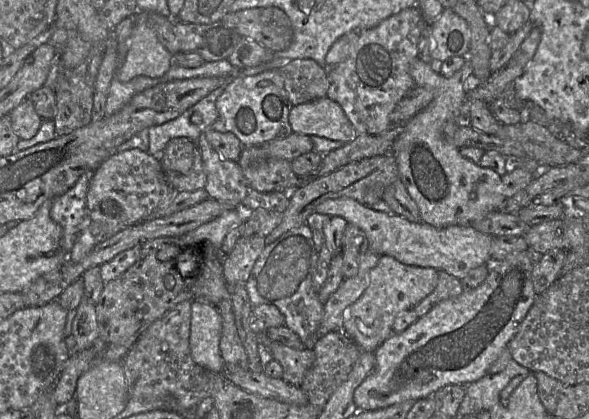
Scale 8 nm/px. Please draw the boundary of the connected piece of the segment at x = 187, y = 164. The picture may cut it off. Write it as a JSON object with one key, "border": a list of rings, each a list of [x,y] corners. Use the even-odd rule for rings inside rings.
{"border":[[[186,137],[171,139],[163,150],[160,162],[166,171],[188,174],[193,166],[196,142]]]}

